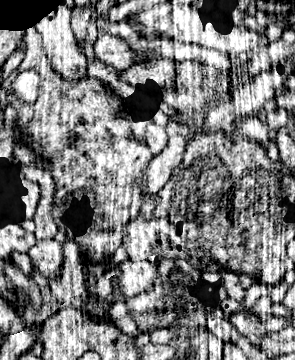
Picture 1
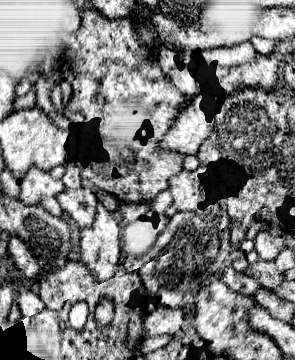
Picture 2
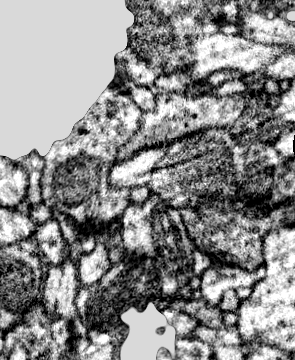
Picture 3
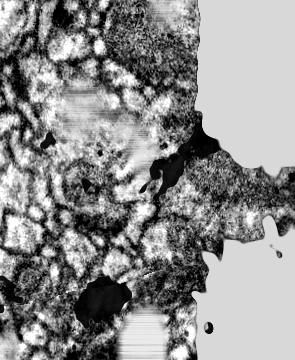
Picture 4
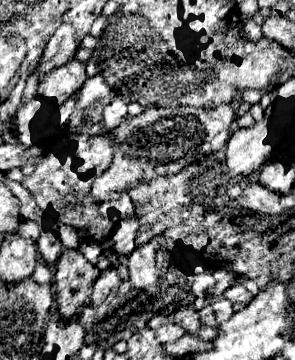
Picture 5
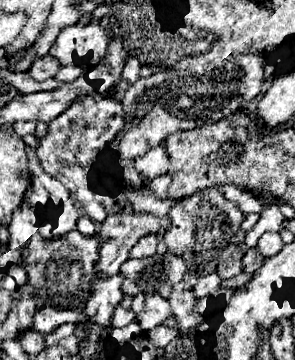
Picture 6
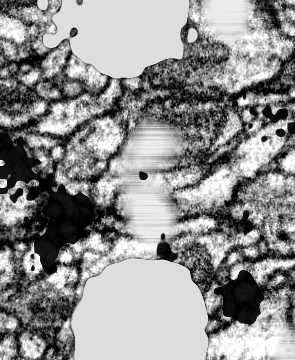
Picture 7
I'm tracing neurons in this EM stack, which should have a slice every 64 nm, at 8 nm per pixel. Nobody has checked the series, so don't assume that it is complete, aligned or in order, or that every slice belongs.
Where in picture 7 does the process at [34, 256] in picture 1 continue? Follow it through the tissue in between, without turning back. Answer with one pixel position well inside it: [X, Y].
[127, 252]

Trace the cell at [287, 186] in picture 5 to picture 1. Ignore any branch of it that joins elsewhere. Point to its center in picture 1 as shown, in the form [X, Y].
[291, 153]

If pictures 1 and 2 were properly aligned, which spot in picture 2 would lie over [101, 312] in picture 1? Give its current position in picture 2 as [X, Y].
[100, 264]

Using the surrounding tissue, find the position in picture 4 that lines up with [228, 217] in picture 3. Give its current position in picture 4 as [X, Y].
[235, 213]

